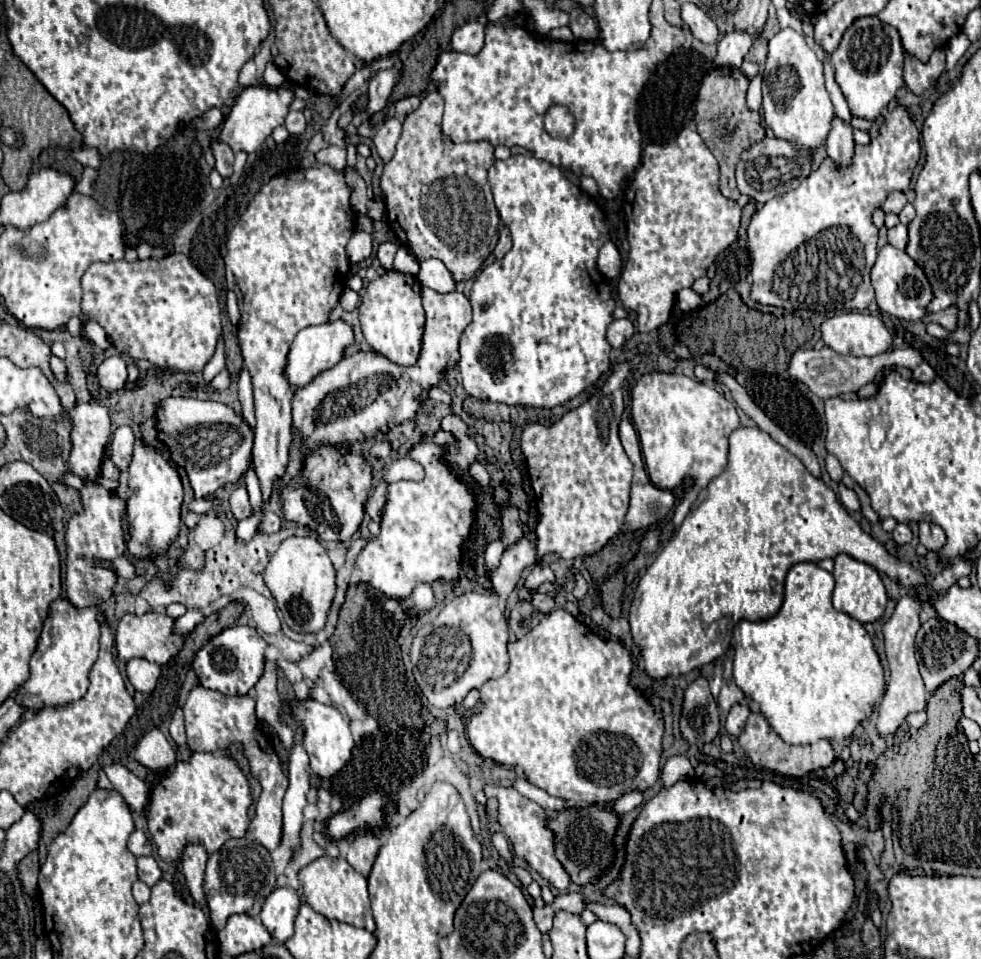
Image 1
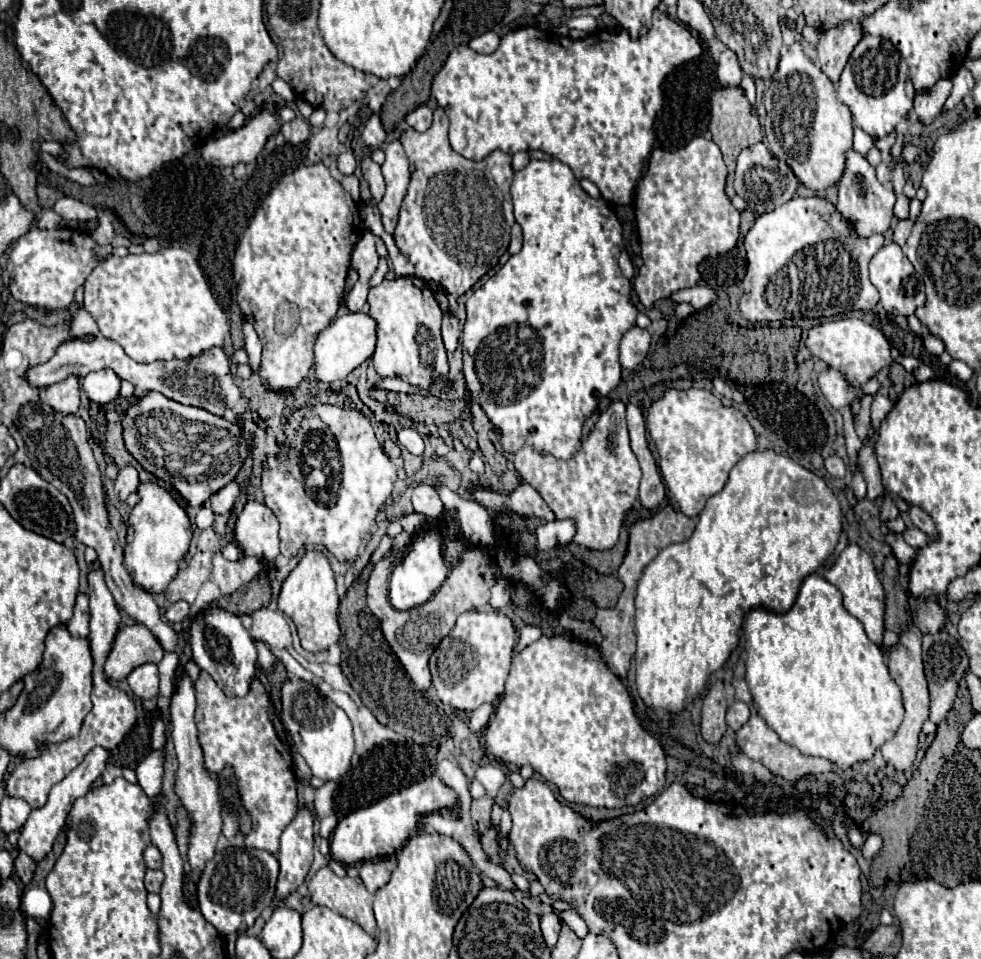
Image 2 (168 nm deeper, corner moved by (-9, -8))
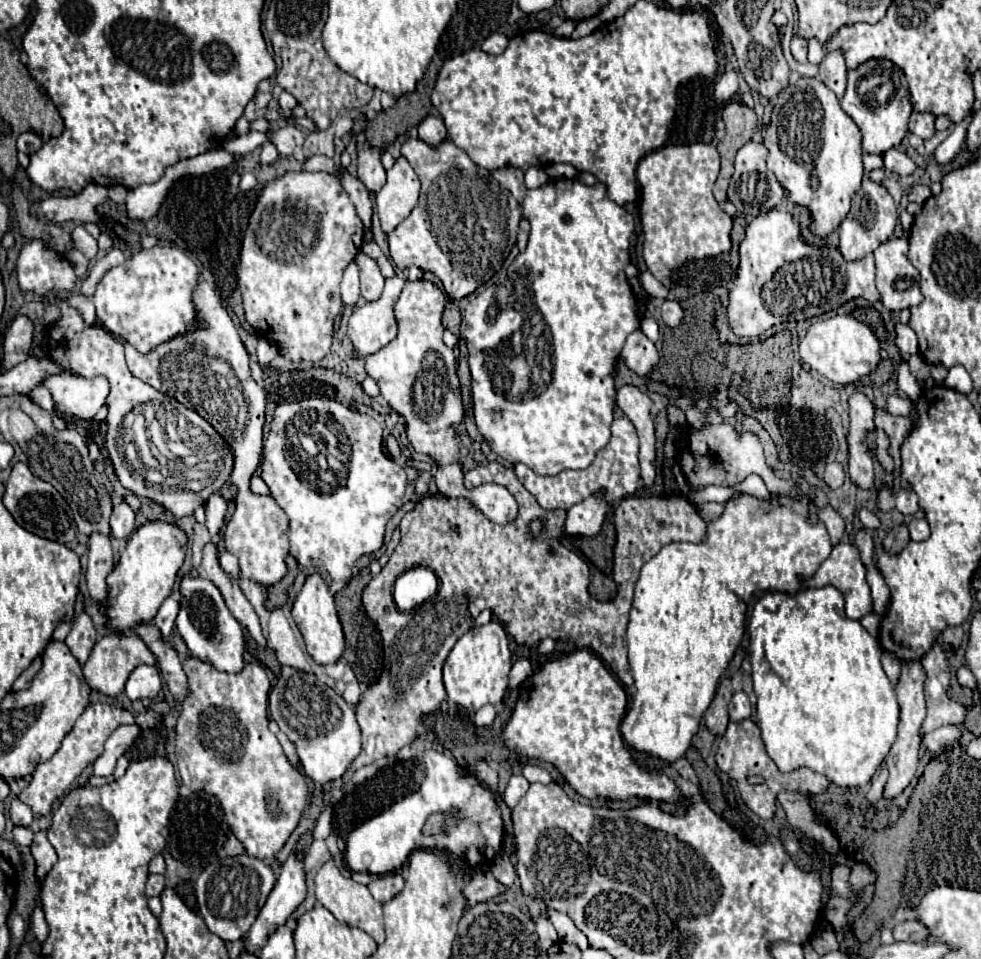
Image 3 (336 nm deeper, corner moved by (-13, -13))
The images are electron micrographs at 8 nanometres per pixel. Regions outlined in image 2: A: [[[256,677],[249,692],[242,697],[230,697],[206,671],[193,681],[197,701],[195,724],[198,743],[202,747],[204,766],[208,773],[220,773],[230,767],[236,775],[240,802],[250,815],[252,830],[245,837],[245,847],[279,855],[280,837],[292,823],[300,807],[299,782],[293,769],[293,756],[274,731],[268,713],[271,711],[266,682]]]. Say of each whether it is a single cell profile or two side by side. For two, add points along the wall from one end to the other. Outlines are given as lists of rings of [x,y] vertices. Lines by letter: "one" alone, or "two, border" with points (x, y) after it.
A: one

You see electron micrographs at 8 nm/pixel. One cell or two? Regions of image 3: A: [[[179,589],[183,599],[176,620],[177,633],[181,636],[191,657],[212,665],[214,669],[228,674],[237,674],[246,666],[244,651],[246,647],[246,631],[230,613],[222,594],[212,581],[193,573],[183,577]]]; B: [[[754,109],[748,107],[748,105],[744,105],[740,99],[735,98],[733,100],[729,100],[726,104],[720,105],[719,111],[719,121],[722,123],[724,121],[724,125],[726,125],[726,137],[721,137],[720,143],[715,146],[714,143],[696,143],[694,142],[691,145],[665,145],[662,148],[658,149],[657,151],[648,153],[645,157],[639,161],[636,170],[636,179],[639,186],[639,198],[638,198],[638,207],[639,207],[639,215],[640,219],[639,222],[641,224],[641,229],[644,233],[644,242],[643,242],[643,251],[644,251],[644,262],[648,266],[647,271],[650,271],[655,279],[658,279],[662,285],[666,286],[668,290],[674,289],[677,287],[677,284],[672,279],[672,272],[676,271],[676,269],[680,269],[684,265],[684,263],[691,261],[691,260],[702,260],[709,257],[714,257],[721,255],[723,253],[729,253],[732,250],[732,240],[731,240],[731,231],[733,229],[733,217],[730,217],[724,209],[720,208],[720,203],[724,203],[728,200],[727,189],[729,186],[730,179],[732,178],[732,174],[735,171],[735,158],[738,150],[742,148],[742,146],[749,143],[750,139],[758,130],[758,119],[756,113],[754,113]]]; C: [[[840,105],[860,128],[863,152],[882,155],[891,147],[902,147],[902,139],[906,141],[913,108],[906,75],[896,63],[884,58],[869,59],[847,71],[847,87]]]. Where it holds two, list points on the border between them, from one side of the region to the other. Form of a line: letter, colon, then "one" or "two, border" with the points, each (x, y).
A: one
B: two, border (717, 146), (720, 168), (712, 187), (712, 193), (717, 202)
C: one

